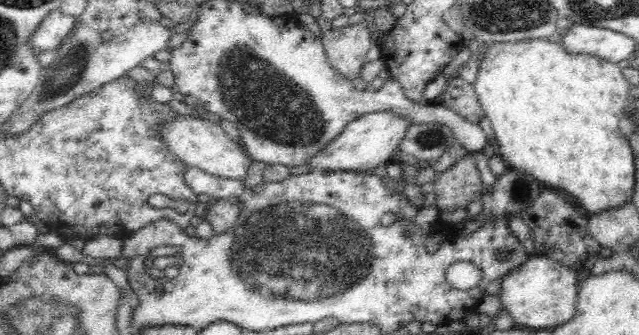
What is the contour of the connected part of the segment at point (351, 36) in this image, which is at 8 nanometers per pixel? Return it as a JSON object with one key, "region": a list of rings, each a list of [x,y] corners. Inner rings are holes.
{"region":[[[365,21],[331,29],[322,35],[329,64],[346,78],[354,80],[367,62],[370,46],[374,45]]]}

